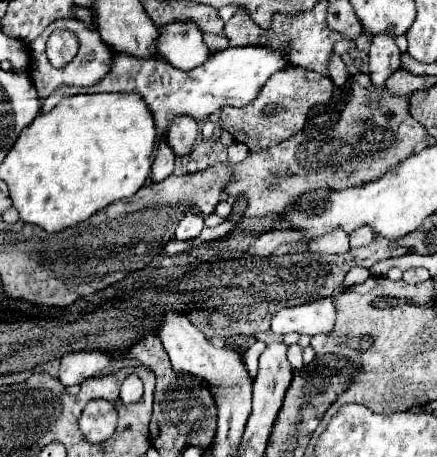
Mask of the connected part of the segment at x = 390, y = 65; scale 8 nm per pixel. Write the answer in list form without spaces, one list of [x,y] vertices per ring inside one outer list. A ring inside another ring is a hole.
[[[377,35],[369,51],[369,75],[373,85],[377,89],[385,89],[385,81],[397,69],[401,69],[401,53],[395,39],[389,39],[389,35]]]

